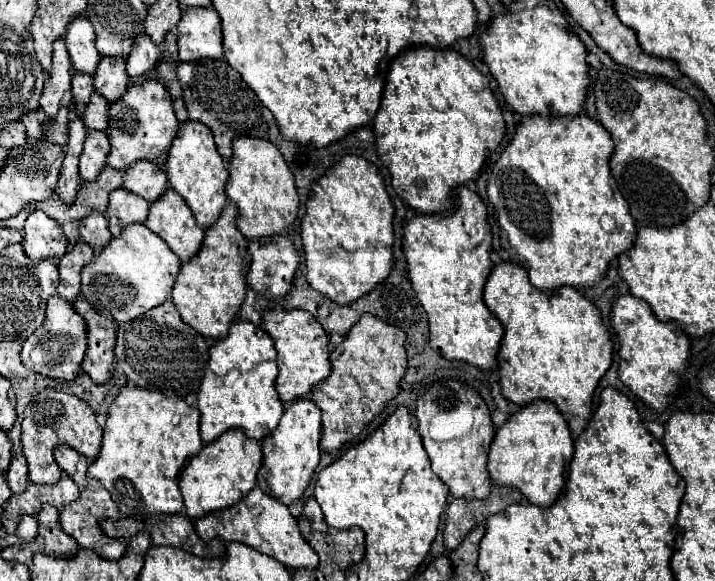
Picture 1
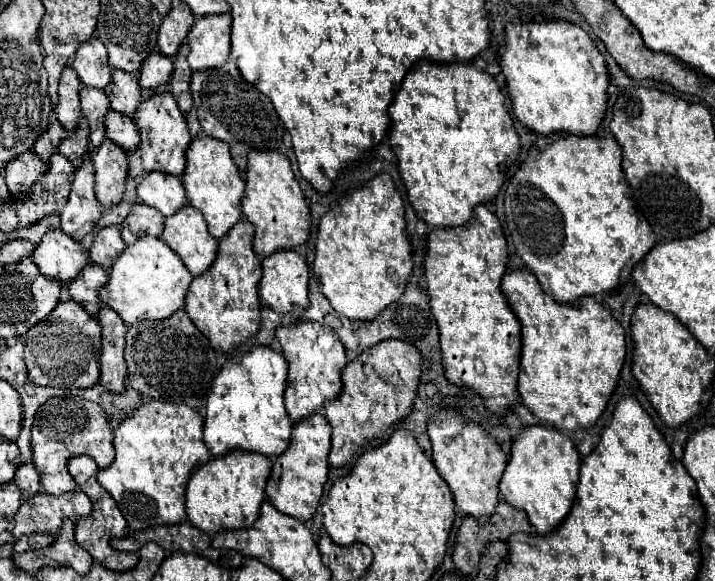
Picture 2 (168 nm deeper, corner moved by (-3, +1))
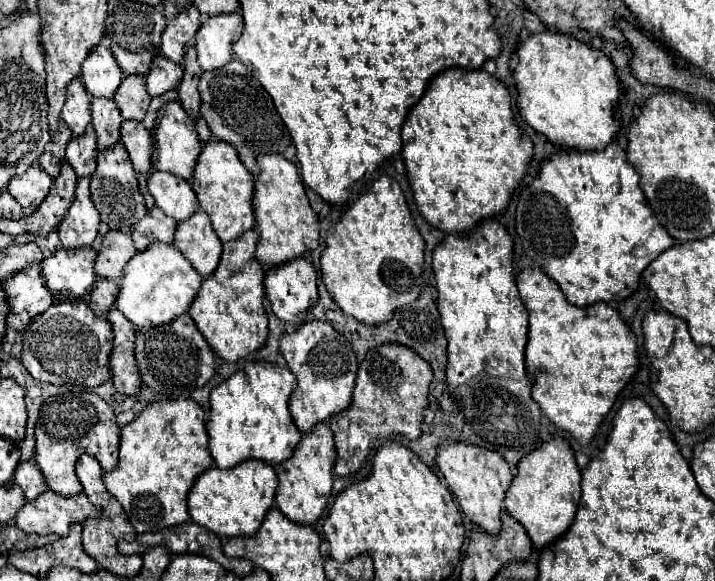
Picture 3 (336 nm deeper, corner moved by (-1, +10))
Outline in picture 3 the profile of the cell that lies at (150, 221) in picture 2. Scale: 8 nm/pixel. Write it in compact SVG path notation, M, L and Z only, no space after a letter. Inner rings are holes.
M161 208L149 210L149 214L135 226L133 230L133 242L137 250L147 250L153 242L165 242L173 244L173 234L177 230L177 222L169 218Z

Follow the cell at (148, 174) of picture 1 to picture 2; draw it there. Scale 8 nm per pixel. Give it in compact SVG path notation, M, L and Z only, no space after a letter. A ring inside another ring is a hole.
M151 171L137 183L137 197L163 215L173 215L187 203L181 179L161 171Z

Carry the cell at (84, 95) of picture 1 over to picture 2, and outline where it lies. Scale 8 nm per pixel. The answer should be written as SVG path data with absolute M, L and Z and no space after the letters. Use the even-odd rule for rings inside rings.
M85 87L81 89L81 115L89 123L89 145L99 147L101 141L105 139L105 113L109 111L109 99L105 91L97 91L95 87Z

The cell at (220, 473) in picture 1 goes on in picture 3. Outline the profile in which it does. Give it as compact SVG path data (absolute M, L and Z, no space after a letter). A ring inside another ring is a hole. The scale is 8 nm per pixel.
M259 460L241 462L229 470L209 468L195 480L189 492L189 514L199 526L205 526L219 538L249 538L271 510L275 486L279 486L279 480L275 478L274 467Z

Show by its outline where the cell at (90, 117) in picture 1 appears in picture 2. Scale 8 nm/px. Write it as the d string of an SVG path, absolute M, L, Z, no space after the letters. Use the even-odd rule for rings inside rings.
M107 111L105 115L105 133L111 141L121 145L125 151L135 149L139 143L139 131L131 117L127 115L117 115L117 111Z

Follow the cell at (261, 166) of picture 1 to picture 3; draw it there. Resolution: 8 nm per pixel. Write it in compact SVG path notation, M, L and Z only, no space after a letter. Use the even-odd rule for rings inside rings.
M281 154L259 156L257 162L261 168L253 196L255 220L259 230L257 258L261 264L275 268L319 246L319 220L309 204L309 198L305 194L305 184L301 184L295 164L287 162Z

